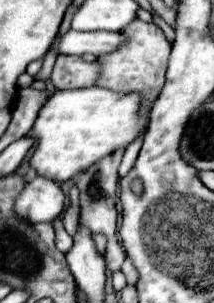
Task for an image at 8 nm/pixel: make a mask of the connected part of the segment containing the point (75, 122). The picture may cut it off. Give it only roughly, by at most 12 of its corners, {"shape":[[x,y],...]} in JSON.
{"shape":[[55,91],[27,133],[55,181],[143,133],[139,95]]}

